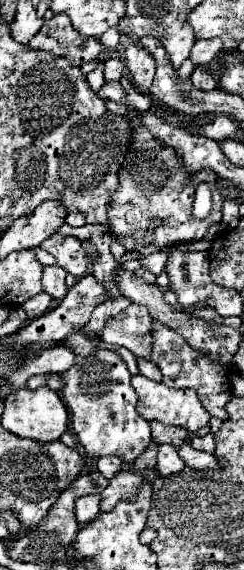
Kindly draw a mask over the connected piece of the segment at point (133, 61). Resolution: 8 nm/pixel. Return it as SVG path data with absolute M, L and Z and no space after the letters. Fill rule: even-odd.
M140 42L130 44L126 48L126 66L128 66L128 72L132 76L134 86L140 92L148 92L148 88L150 88L150 84L154 80L156 62L154 62L152 54Z

